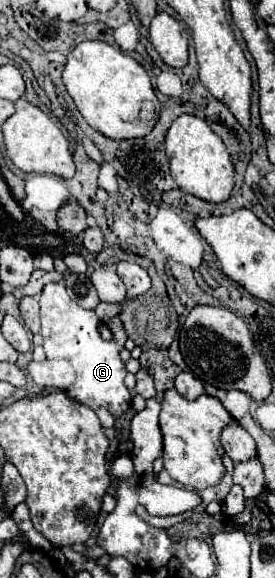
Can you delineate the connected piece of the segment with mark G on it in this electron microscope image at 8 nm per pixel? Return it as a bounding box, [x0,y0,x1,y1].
[40,284,132,418]

